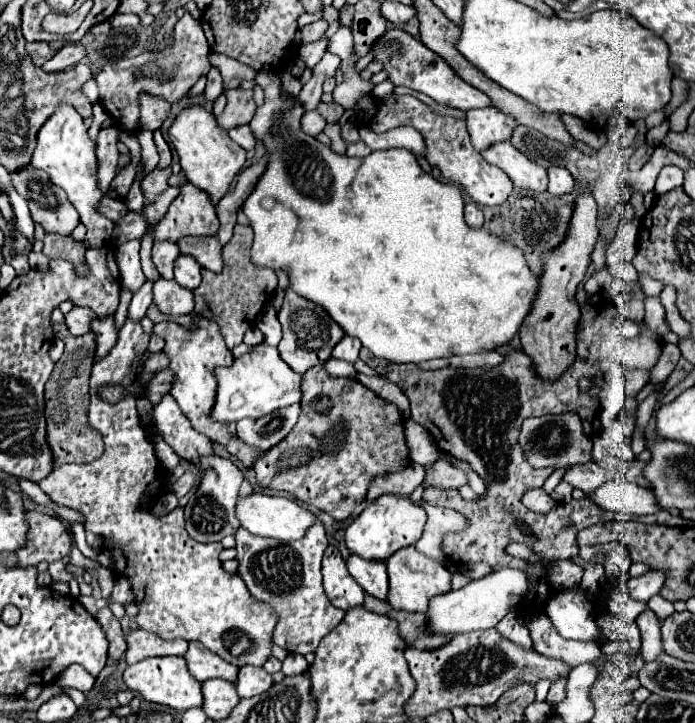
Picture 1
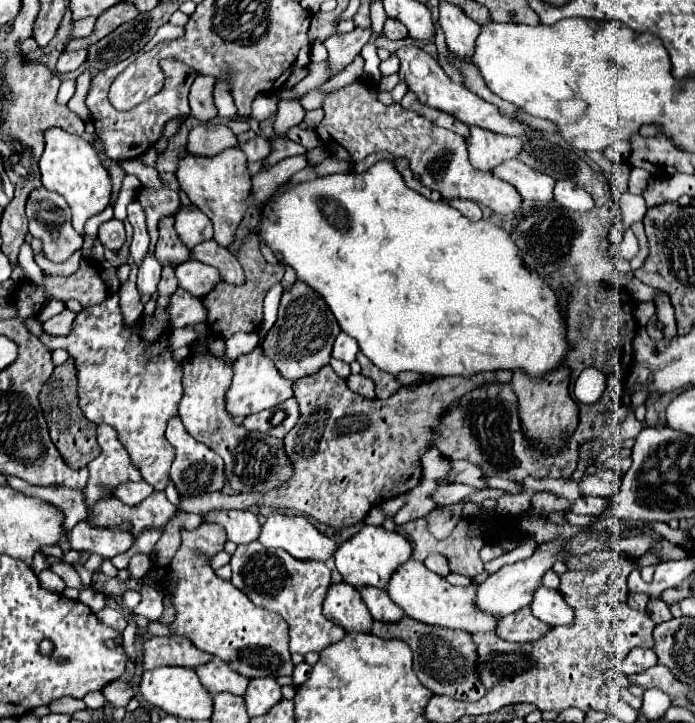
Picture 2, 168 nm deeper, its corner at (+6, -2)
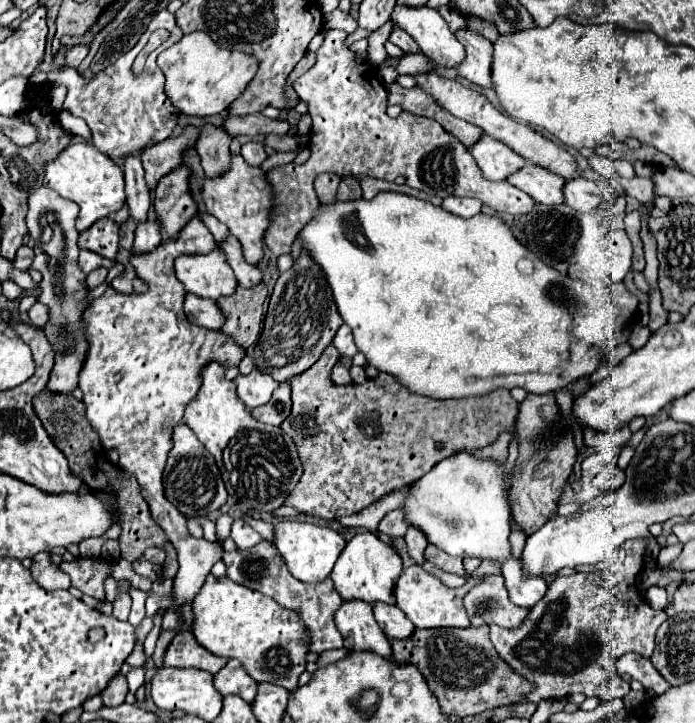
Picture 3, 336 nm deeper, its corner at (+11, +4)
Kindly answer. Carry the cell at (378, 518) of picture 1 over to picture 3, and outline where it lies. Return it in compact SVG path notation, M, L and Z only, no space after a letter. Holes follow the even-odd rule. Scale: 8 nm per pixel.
M358 533L344 547L340 559L336 561L336 565L332 569L330 579L344 601L358 599L358 601L366 601L370 605L374 605L378 601L396 605L396 599L392 597L392 589L400 577L400 571L402 571L402 561L394 547L380 541L374 533Z

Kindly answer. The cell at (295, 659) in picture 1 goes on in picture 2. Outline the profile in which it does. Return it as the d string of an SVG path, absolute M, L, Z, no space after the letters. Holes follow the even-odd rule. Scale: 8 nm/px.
M305 662L295 665L291 676L294 684L296 686L303 684L309 678L311 670L312 667Z

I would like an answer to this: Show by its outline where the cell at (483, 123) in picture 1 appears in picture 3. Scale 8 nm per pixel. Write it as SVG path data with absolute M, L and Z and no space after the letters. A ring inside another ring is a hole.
M484 135L476 145L472 145L470 153L482 169L484 177L490 181L506 181L512 173L520 171L526 165L526 161L508 145L488 135Z

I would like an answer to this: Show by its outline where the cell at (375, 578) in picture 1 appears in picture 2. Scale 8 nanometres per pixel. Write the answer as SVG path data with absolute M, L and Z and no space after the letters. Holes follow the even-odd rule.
M361 587L357 589L361 593L363 603L367 605L369 613L373 615L373 619L377 621L385 621L385 623L395 623L399 621L405 613L389 599L387 591L377 591L377 587Z

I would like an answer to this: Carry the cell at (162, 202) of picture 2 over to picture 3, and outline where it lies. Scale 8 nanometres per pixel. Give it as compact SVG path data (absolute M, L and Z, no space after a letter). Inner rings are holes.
M186 127L186 131L180 137L170 137L166 141L160 141L152 147L146 147L140 153L140 159L144 171L146 171L146 183L150 189L155 189L158 181L172 169L176 169L182 163L182 151L188 143L196 139L196 129Z

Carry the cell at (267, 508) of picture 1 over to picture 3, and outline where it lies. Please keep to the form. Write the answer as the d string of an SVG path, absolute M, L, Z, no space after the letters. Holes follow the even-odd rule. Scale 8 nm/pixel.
M282 519L276 527L276 549L278 553L284 557L290 573L298 579L298 581L306 581L306 583L320 583L326 581L330 577L330 571L336 563L336 559L340 557L342 549L344 549L344 537L340 533L336 533L330 527L318 527L314 523L304 523L304 521L288 521Z

